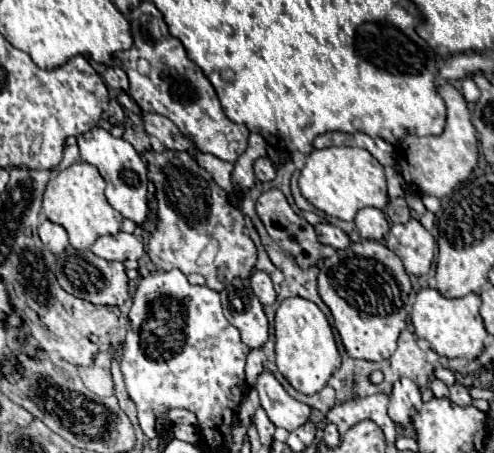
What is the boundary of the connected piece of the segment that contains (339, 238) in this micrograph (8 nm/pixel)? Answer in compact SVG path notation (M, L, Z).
M315 225L315 231L319 235L319 241L323 241L325 245L331 245L335 249L349 249L349 245L351 245L351 239L347 237L347 233L343 233L335 225Z

